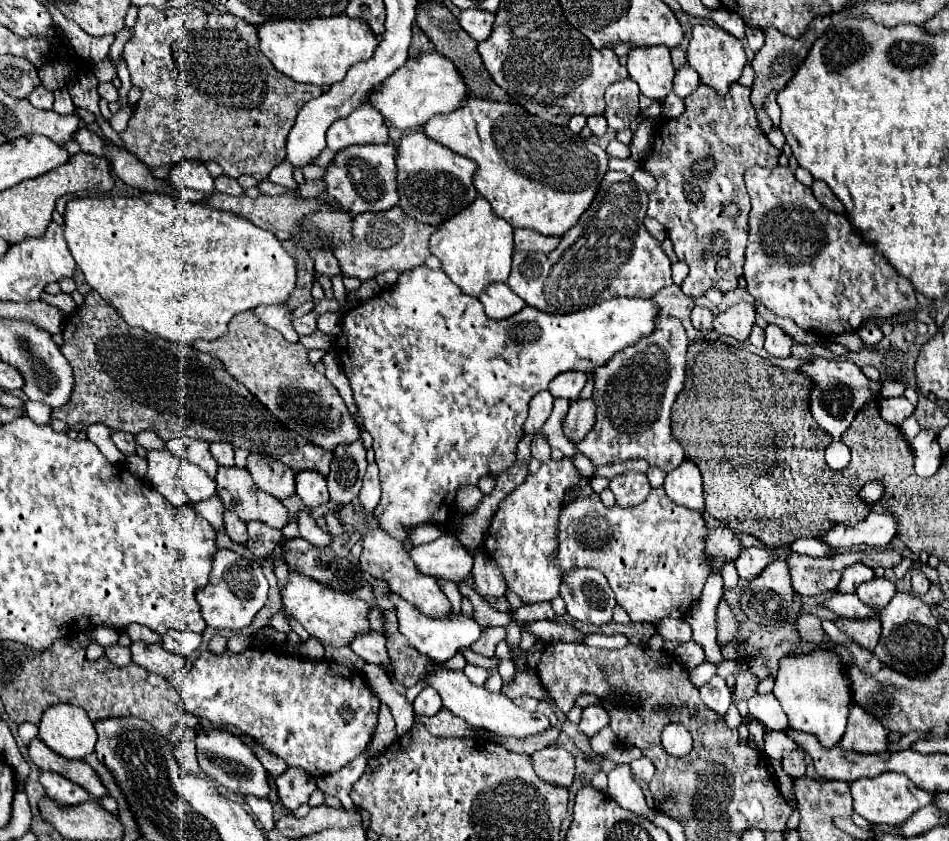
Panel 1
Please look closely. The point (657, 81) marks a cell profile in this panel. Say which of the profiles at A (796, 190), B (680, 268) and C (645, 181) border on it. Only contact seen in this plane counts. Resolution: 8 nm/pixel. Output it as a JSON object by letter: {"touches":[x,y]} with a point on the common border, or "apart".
{"A":"apart","B":"apart","C":"apart"}

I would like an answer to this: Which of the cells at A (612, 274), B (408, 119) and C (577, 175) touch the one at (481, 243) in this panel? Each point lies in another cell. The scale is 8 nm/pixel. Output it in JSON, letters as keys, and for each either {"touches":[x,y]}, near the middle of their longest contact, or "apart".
{"A":{"touches":[510,266]},"B":"apart","C":{"touches":[495,213]}}

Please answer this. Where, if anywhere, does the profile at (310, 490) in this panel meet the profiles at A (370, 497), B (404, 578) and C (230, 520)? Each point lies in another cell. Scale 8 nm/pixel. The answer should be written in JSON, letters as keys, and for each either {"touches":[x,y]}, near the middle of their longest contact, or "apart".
{"A":"apart","B":"apart","C":"apart"}

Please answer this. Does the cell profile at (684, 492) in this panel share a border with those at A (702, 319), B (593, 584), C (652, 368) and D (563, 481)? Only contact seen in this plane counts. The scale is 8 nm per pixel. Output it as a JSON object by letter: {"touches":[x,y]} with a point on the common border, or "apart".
{"A":"apart","B":"apart","C":{"touches":[677,467]},"D":"apart"}

